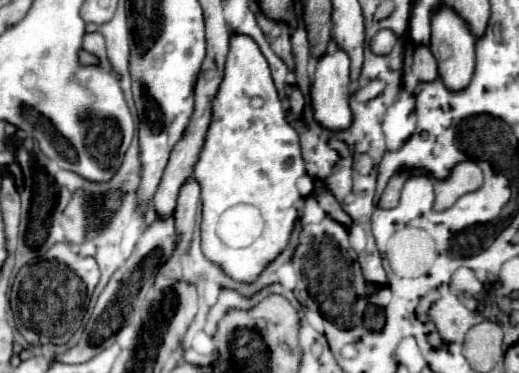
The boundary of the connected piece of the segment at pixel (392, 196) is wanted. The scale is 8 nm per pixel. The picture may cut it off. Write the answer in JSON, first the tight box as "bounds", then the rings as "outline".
{"bounds":[378,173,406,209],"outline":[[[396,173],[390,181],[388,181],[388,185],[386,185],[386,189],[384,189],[384,193],[382,193],[382,197],[380,197],[380,201],[378,201],[378,207],[382,207],[382,209],[392,209],[392,207],[396,207],[396,203],[398,203],[398,199],[400,199],[400,189],[402,189],[402,185],[404,185],[404,179],[406,179],[406,173]]]}

